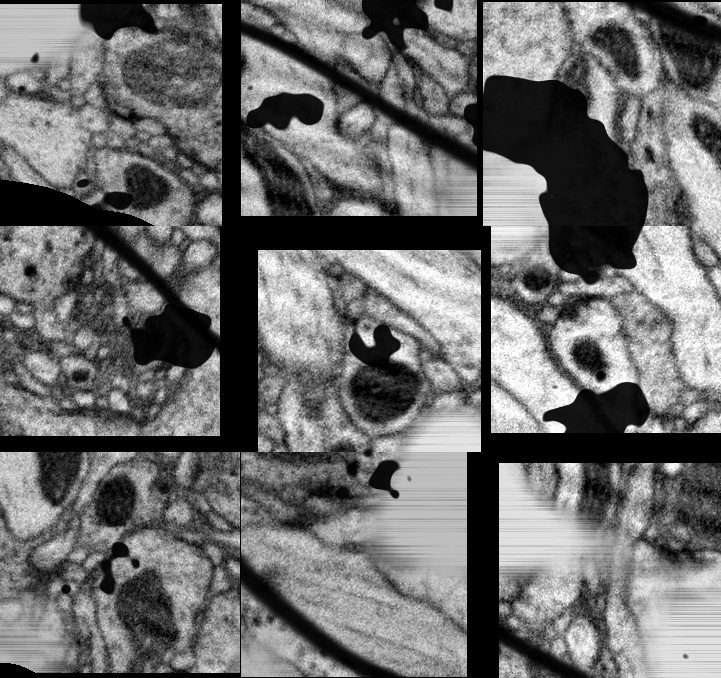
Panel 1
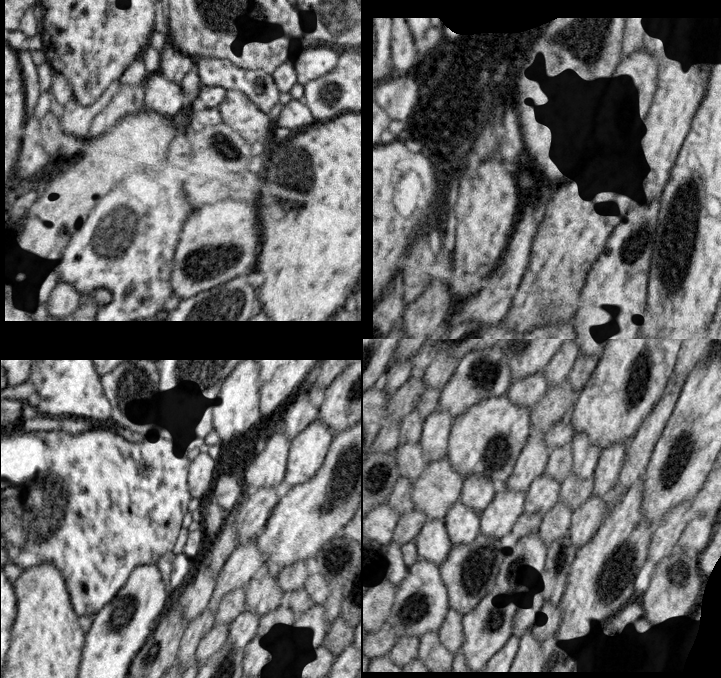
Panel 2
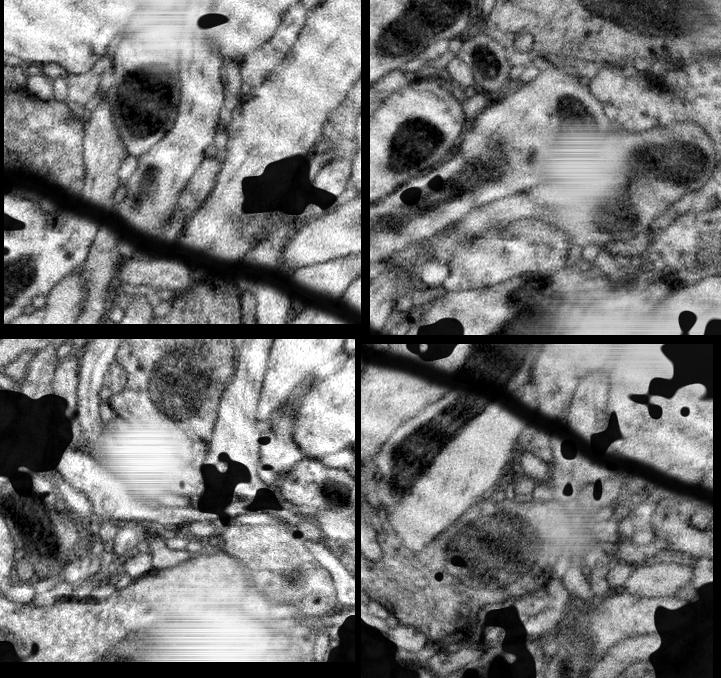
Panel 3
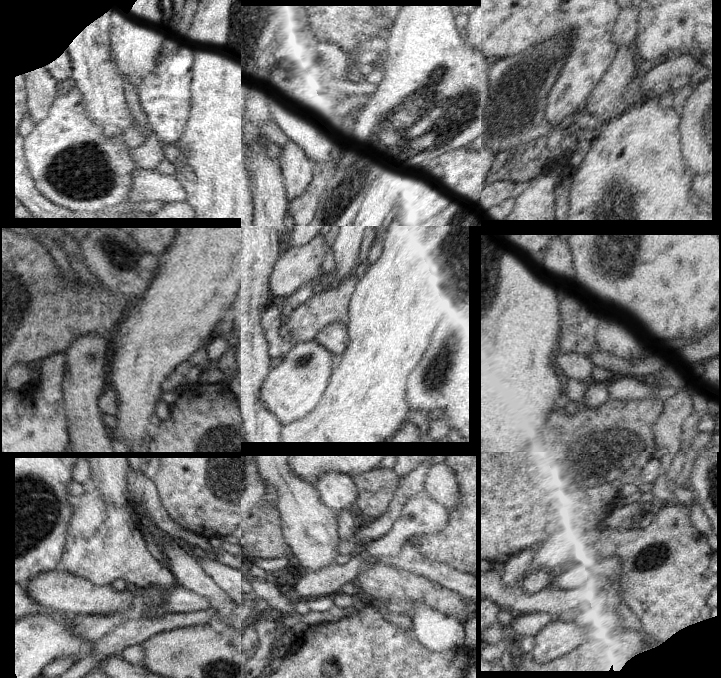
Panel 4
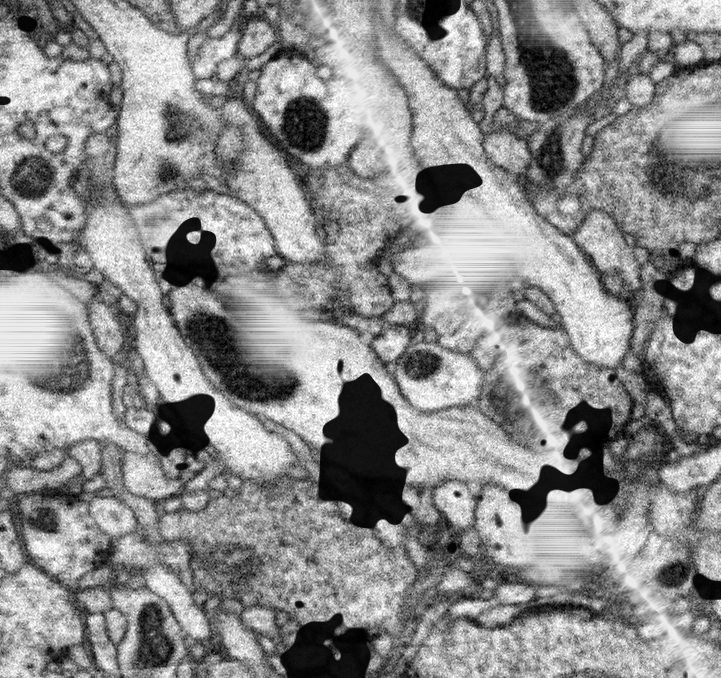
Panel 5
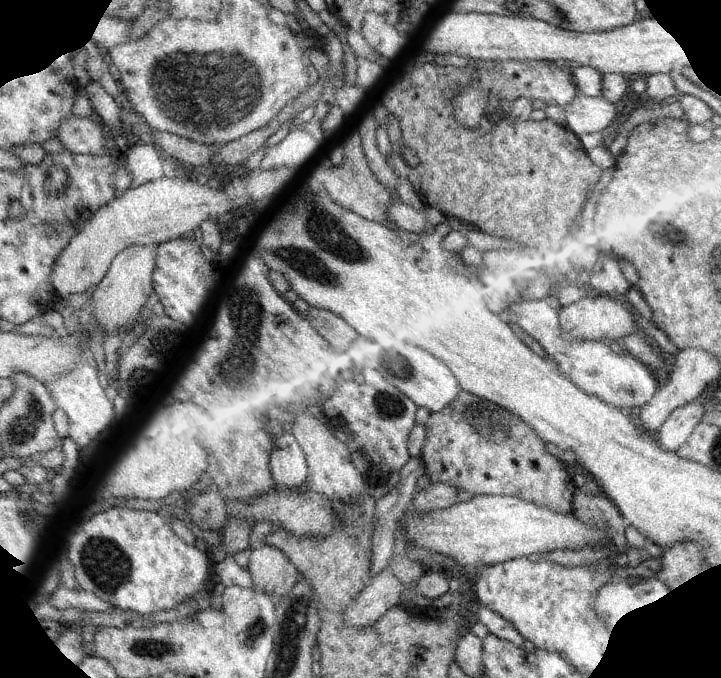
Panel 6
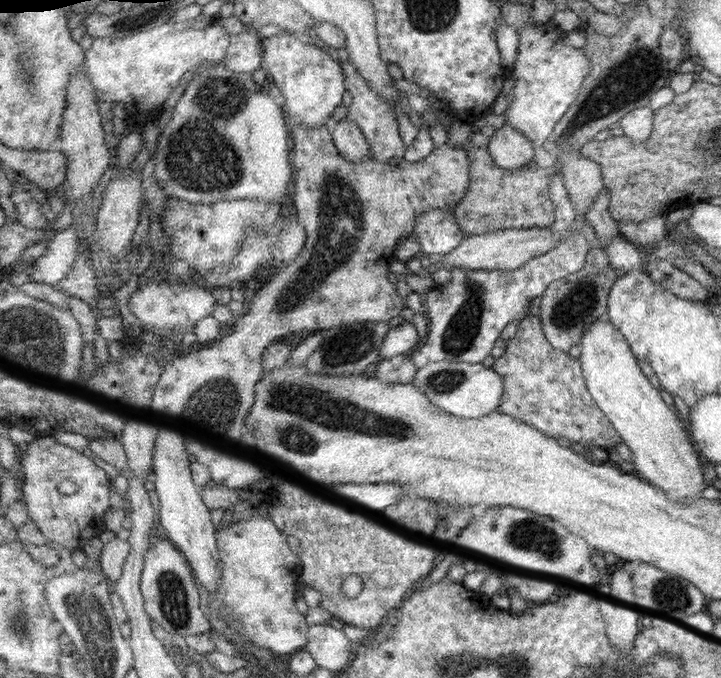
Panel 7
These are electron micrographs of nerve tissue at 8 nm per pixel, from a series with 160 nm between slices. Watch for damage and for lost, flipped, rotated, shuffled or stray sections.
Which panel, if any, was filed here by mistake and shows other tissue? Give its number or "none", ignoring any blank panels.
2

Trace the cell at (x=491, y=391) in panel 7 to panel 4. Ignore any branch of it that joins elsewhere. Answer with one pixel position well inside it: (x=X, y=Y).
(x=293, y=388)

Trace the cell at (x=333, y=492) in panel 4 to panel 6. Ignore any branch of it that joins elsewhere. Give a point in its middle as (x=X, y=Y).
(x=599, y=369)

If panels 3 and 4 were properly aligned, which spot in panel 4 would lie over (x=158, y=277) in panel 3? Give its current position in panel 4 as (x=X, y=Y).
(x=148, y=400)

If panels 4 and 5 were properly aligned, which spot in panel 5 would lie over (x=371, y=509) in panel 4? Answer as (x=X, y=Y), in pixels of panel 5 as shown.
(x=429, y=516)

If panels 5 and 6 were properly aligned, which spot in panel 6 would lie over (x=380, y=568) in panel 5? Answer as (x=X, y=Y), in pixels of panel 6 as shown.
(x=532, y=205)

